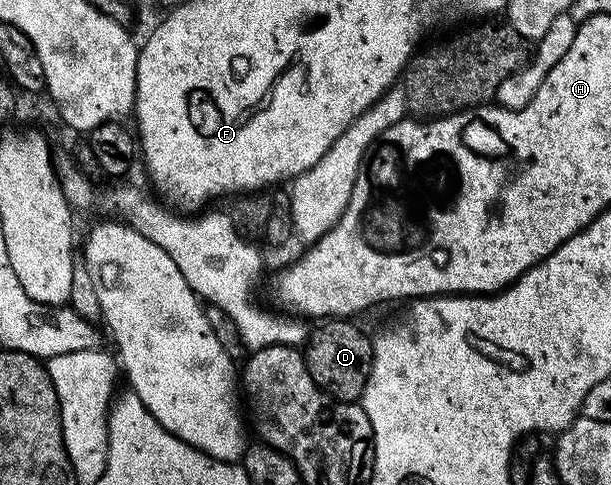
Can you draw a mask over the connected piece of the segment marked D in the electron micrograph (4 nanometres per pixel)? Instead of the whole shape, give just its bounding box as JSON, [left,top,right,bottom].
[301,319,373,402]

